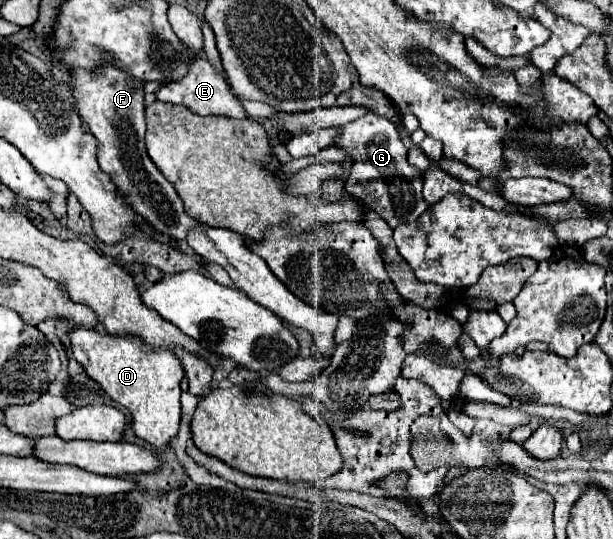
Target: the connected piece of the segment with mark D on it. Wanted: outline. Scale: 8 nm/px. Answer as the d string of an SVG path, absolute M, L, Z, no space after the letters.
M76 329L70 331L70 339L74 359L112 401L130 411L134 435L158 449L166 449L180 427L180 381L184 379L180 359L170 351L144 353L140 339L132 335L114 337L104 329Z

